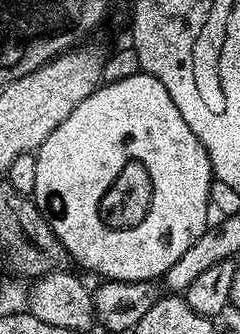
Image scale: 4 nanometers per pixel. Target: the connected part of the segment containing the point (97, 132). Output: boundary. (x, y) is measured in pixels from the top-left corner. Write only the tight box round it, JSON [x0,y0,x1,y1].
[32,71,212,282]

